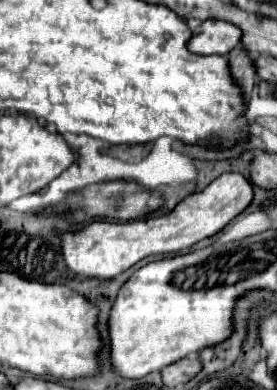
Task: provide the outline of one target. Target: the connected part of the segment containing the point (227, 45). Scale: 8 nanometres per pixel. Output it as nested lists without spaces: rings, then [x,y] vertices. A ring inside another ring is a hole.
[[[220,19],[202,21],[188,39],[188,51],[196,55],[226,55],[240,43],[242,31]]]

